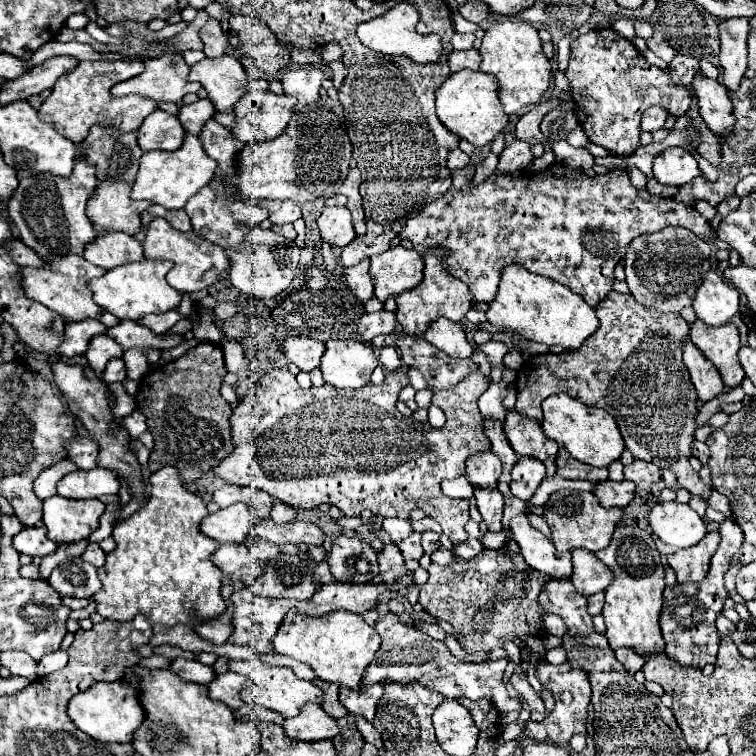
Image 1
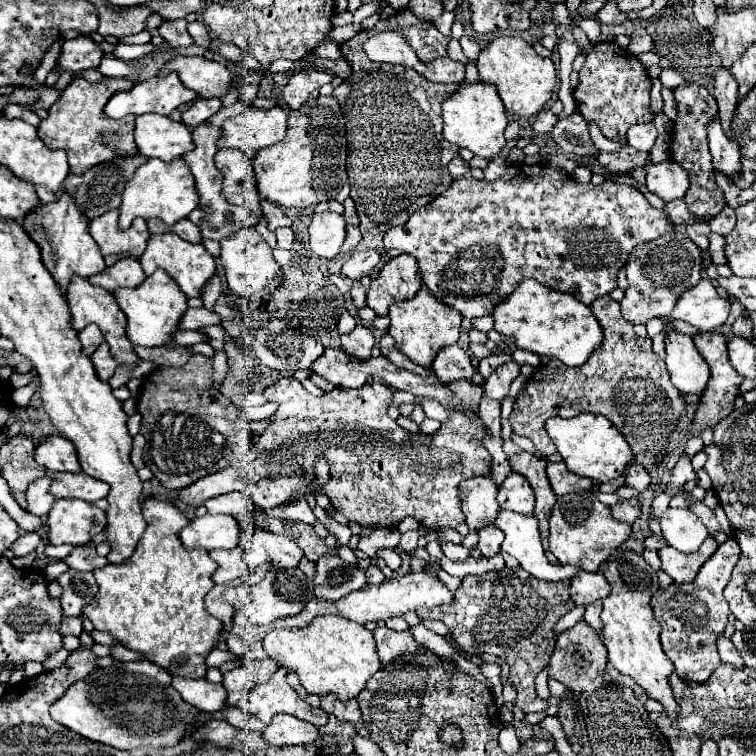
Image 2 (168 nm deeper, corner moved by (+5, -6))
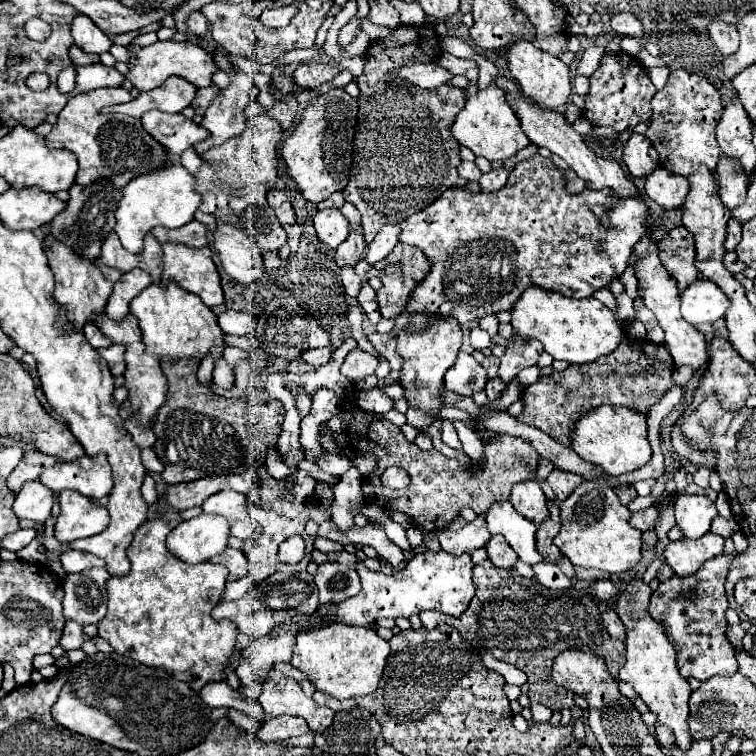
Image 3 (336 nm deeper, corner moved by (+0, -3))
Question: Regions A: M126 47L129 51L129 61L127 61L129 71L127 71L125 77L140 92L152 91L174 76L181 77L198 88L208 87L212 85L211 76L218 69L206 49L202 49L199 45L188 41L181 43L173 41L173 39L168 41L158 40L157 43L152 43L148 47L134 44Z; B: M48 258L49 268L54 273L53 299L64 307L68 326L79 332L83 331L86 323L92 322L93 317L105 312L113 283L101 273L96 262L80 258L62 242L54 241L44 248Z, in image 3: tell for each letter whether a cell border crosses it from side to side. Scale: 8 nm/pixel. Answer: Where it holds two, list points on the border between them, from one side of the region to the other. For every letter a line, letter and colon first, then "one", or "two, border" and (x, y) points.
A: one
B: one

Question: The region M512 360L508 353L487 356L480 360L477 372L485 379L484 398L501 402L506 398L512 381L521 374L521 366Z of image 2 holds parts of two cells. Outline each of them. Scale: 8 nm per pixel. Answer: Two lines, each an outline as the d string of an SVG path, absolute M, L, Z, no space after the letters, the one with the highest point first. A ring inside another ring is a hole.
M497 354L492 356L487 356L482 358L479 363L479 368L477 372L482 374L484 379L488 379L490 375L497 370L500 366L507 364L508 362L512 361L511 354Z
M510 361L495 370L483 383L484 398L502 402L510 390L512 381L521 374L520 367L516 362Z

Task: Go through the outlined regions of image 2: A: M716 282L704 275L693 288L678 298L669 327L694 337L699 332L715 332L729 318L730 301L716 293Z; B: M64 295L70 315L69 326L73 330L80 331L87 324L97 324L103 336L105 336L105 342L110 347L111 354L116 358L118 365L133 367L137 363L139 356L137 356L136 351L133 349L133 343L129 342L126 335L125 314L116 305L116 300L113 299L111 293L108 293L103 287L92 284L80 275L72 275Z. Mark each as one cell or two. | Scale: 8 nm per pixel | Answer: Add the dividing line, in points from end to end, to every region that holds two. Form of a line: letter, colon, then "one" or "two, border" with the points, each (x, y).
A: two, border (670, 318), (682, 319), (699, 331)
B: one

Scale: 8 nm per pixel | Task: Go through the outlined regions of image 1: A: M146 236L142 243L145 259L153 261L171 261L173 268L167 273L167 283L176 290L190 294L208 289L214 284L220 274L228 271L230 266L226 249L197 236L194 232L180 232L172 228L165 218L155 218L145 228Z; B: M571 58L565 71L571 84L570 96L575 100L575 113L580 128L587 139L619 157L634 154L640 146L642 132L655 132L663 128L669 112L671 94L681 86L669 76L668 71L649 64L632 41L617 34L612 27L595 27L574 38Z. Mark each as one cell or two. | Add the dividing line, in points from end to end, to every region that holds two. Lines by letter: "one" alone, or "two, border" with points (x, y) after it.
A: one
B: two, border (665, 110), (658, 105), (649, 107), (640, 117), (639, 127), (642, 131)

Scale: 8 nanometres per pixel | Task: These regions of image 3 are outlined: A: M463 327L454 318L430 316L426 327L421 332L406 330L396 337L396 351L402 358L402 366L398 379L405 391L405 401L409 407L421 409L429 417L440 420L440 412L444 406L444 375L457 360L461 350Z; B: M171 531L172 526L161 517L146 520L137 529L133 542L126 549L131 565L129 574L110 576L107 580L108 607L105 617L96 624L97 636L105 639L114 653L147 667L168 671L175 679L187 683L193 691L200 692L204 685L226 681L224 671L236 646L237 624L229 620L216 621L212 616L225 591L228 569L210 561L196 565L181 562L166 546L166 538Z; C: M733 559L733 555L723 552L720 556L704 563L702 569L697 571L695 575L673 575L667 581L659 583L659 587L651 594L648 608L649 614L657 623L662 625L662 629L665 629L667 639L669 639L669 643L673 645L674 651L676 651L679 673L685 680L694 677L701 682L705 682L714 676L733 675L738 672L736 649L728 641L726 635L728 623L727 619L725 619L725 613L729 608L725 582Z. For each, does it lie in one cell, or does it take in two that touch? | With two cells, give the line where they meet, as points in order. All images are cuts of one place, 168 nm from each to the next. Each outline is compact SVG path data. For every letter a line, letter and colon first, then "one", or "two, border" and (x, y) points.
A: one
B: one
C: one

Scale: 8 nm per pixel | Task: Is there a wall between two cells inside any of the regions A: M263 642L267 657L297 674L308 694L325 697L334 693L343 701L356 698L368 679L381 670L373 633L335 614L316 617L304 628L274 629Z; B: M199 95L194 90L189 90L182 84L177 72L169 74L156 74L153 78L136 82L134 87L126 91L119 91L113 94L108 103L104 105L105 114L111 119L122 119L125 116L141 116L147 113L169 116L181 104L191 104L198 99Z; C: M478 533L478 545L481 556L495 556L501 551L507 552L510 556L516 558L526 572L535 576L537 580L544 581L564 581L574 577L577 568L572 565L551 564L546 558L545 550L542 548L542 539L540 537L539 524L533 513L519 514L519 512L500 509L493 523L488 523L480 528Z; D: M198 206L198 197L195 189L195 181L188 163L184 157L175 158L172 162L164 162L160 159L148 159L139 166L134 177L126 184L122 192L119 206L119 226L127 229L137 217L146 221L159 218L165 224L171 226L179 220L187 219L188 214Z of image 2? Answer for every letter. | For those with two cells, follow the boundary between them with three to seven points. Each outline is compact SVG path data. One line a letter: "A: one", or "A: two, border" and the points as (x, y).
A: one
B: one
C: two, border (493, 522), (503, 533), (504, 537), (500, 545), (501, 550)
D: one

